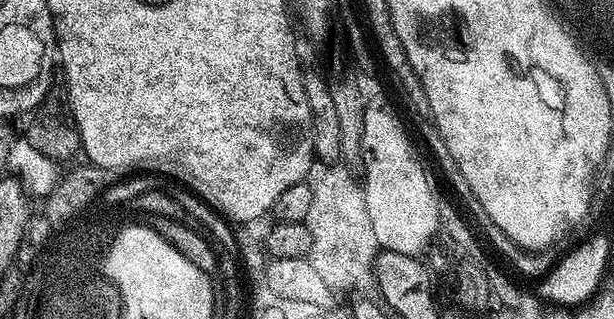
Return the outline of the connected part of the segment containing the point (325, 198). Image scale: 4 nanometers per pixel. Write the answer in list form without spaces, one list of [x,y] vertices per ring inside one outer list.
[[[313,161],[306,179],[312,201],[303,223],[311,234],[313,250],[309,254],[309,262],[326,286],[335,293],[342,294],[356,286],[371,287],[374,282],[376,256],[380,249],[373,231],[372,223],[366,208],[364,191],[350,176],[351,171],[340,164],[329,164]]]

